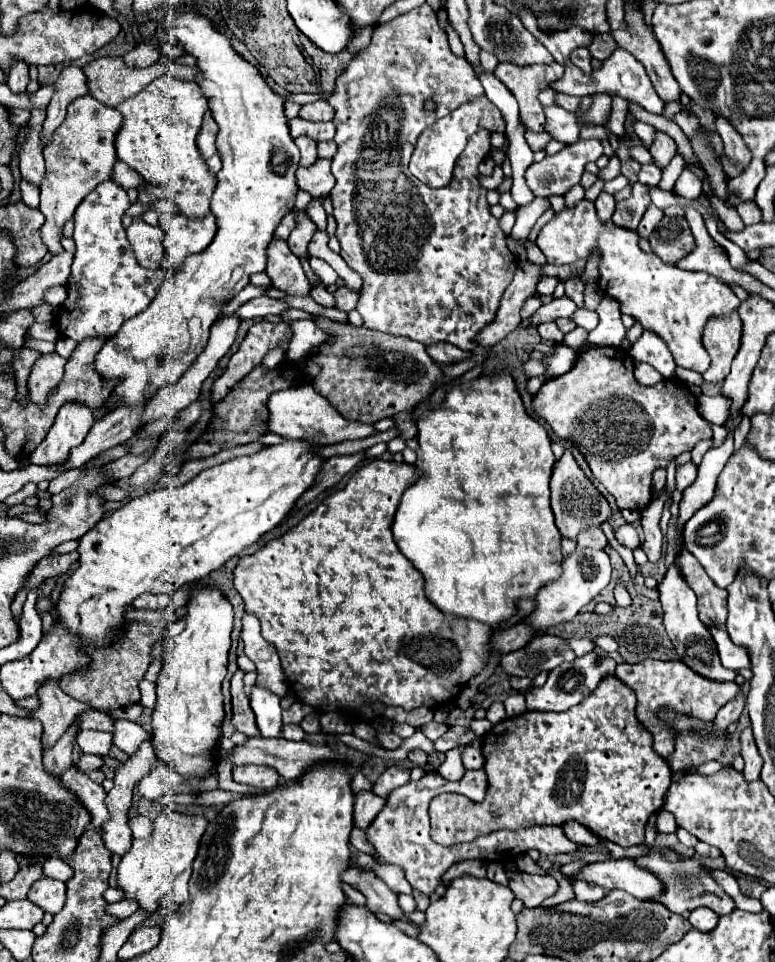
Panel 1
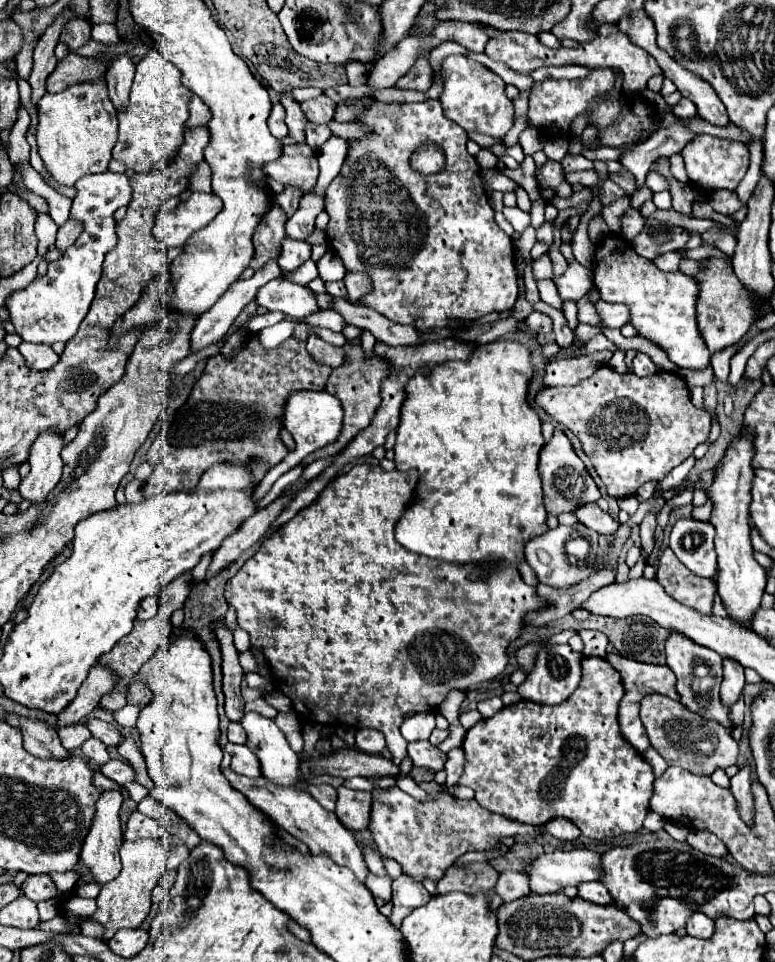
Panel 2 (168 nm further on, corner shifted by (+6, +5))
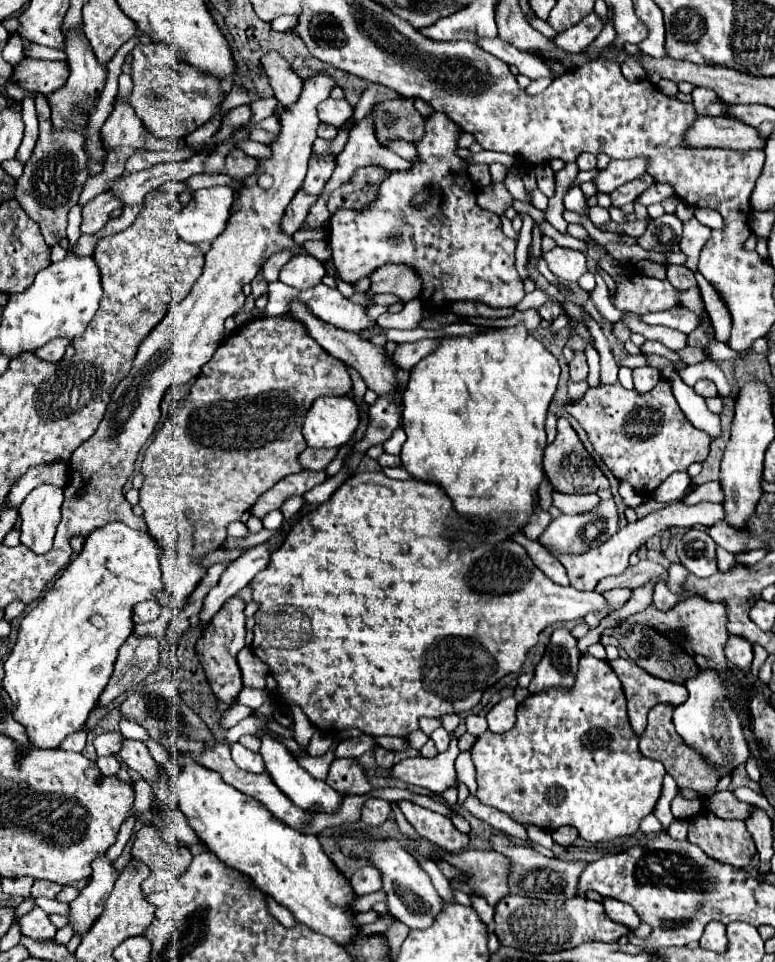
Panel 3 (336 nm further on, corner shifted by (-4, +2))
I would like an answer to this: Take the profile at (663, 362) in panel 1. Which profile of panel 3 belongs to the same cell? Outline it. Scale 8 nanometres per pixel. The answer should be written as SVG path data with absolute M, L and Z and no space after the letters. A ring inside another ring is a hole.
M636 367L632 369L632 379L636 393L648 393L660 381L660 373L652 367Z

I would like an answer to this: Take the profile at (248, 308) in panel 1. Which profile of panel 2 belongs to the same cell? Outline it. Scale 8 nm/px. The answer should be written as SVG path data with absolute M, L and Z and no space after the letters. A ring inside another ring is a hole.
M272 280L256 292L256 304L266 310L284 312L292 318L306 318L318 310L314 292L286 280Z

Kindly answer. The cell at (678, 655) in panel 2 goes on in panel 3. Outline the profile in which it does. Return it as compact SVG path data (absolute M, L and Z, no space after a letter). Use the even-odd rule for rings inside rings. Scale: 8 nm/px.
M700 667L698 675L686 681L686 689L690 697L674 709L674 725L682 741L702 753L702 757L720 771L720 777L732 775L734 769L750 757L748 745L742 733L742 717L730 707L726 697L728 687L722 683L720 673L714 667Z

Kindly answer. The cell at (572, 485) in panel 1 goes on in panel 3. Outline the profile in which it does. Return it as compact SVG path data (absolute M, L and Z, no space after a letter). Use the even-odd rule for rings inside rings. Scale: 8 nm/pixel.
M560 417L556 429L558 429L556 439L550 445L546 445L546 449L544 449L544 473L550 479L550 483L554 485L554 489L560 493L596 493L598 489L608 487L610 485L608 479L598 469L598 465L594 463L594 459L590 457L590 453L582 445L582 441L578 439L578 435L572 429L572 425L568 423L568 419Z

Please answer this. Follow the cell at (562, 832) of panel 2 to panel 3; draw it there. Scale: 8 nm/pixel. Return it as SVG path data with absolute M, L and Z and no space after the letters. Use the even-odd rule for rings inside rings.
M560 827L560 829L552 831L552 839L554 839L554 843L558 843L562 847L570 847L578 839L578 831L574 827Z

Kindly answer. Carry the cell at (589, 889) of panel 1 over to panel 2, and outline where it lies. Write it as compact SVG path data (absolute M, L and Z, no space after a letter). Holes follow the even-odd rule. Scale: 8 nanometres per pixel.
M582 882L578 886L578 896L596 904L610 904L612 896L608 894L608 888L602 886L602 882Z

